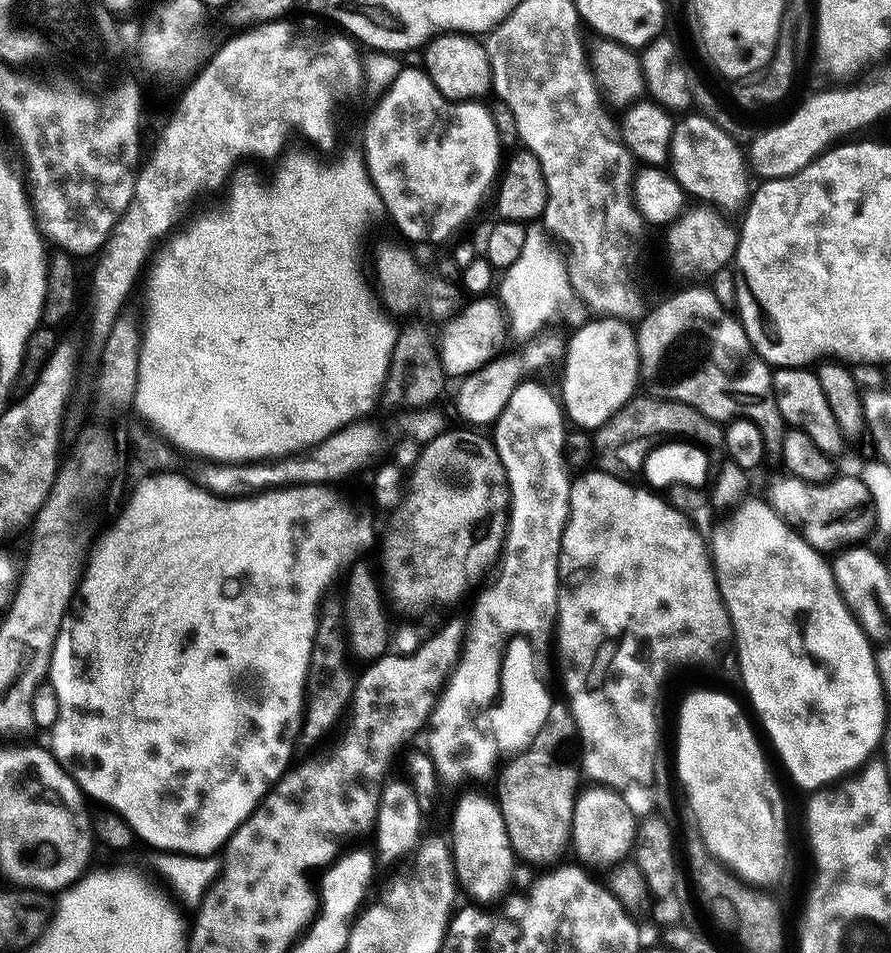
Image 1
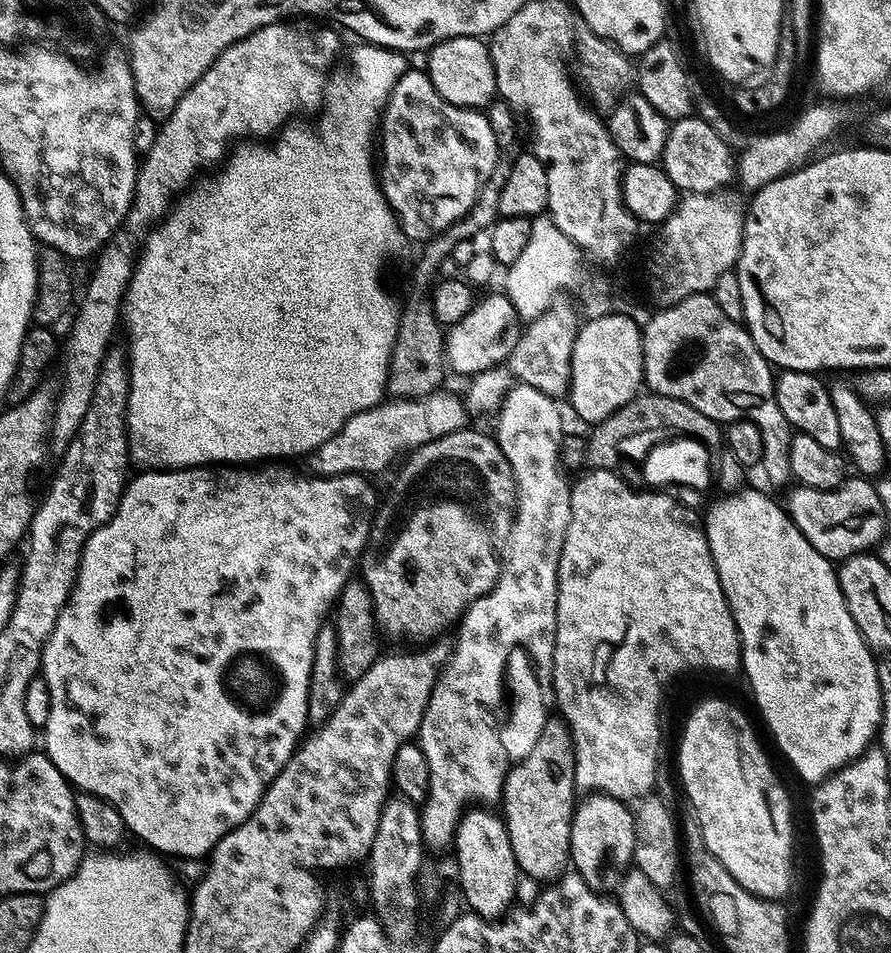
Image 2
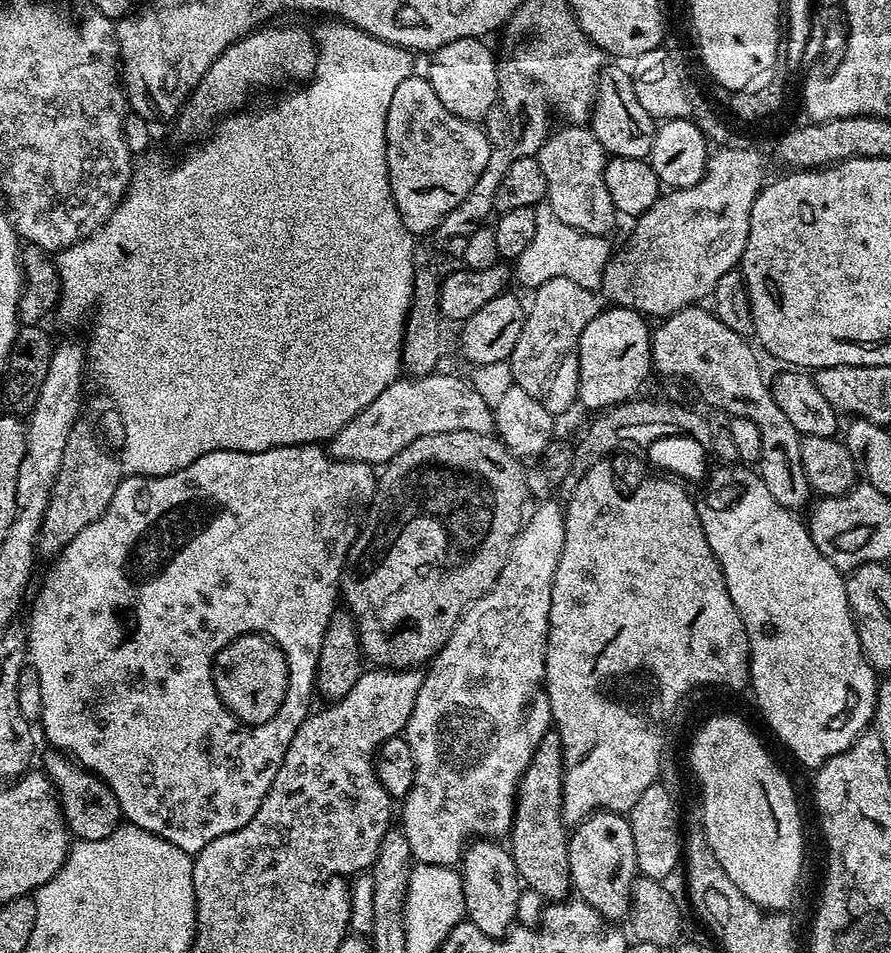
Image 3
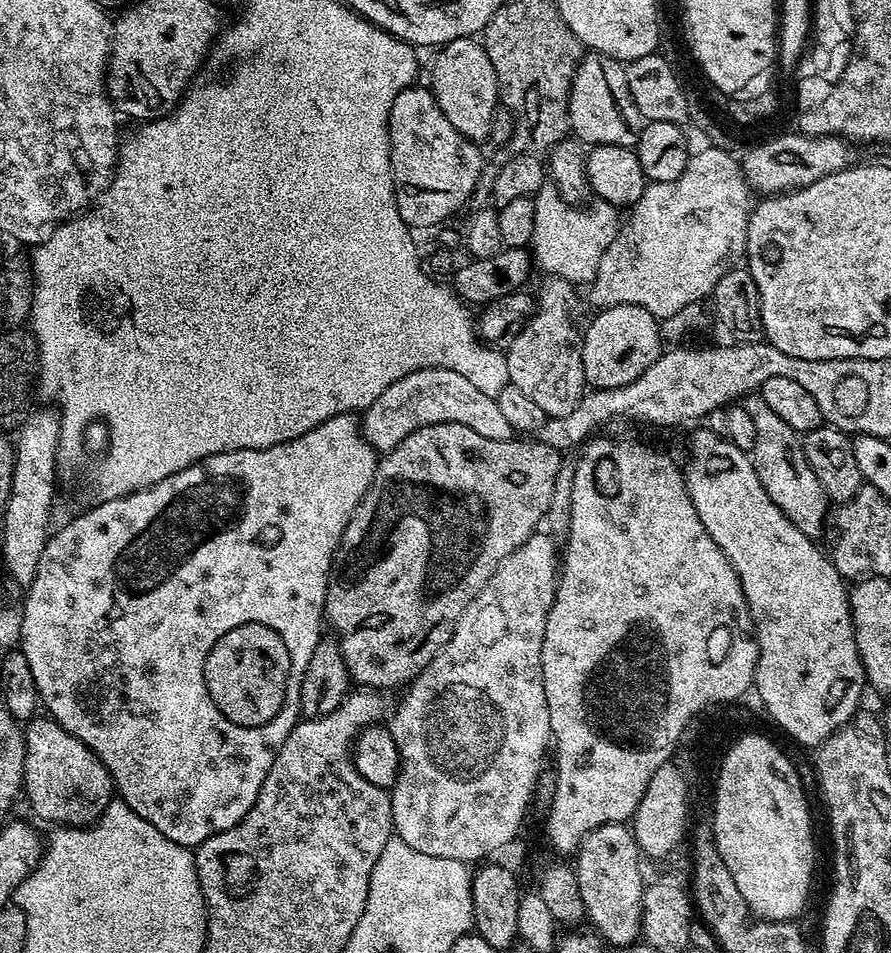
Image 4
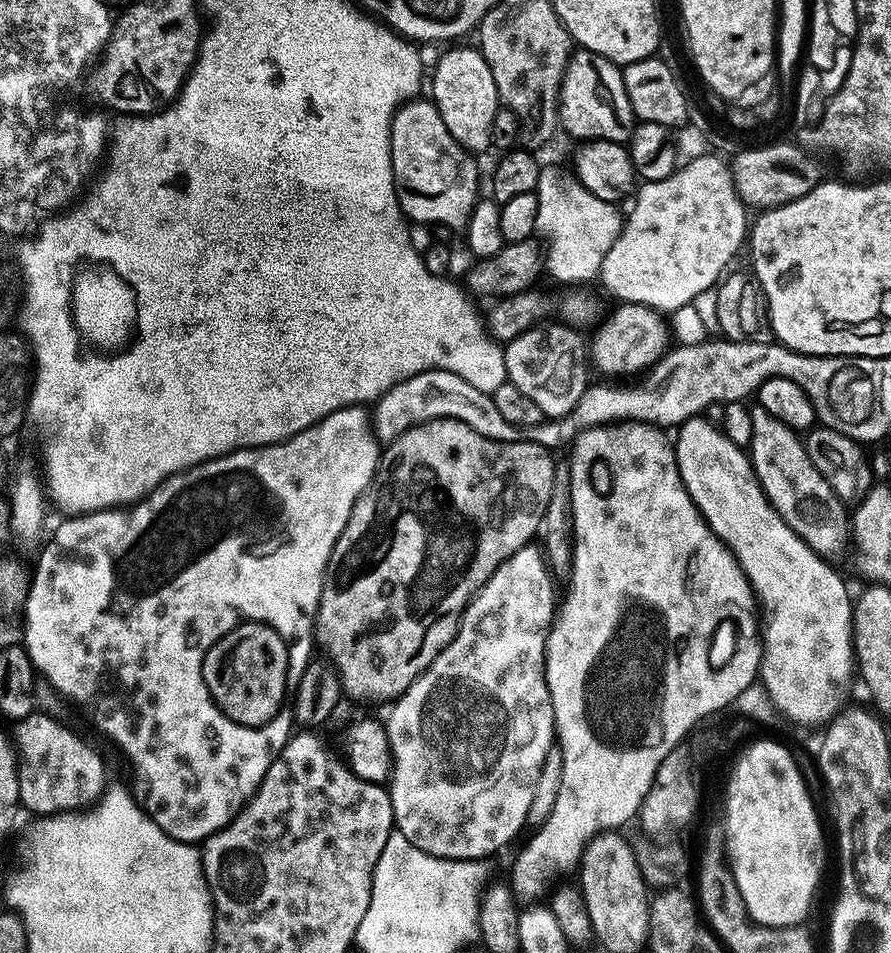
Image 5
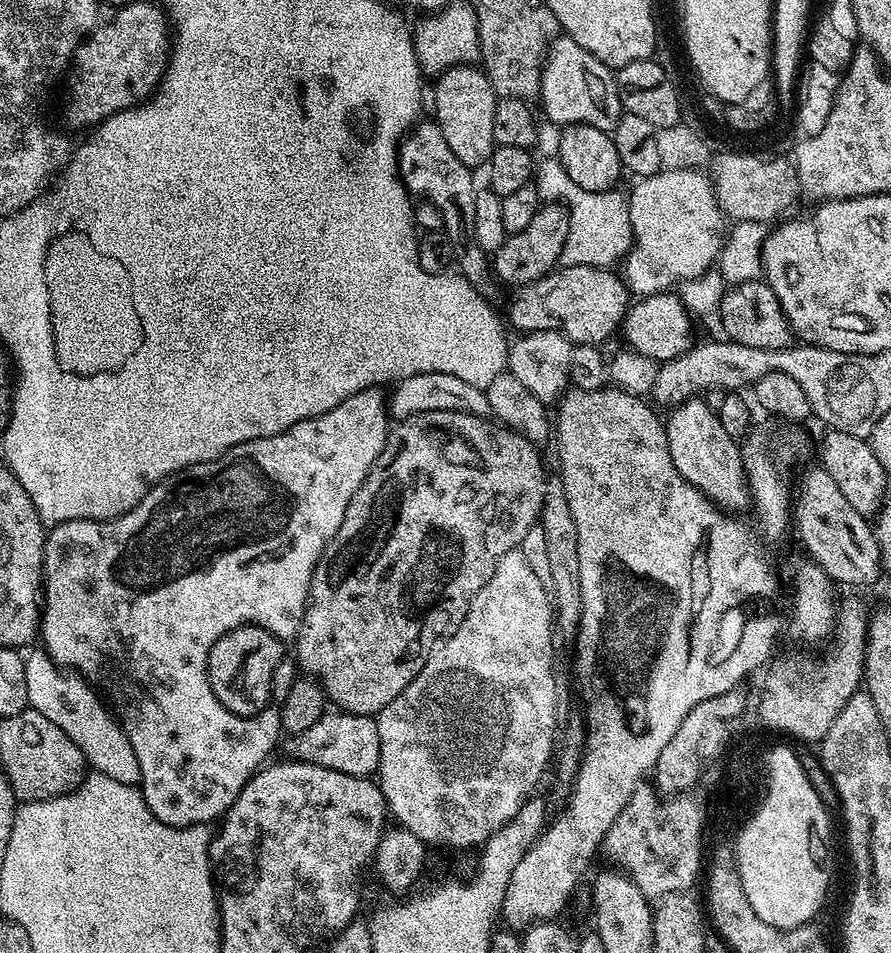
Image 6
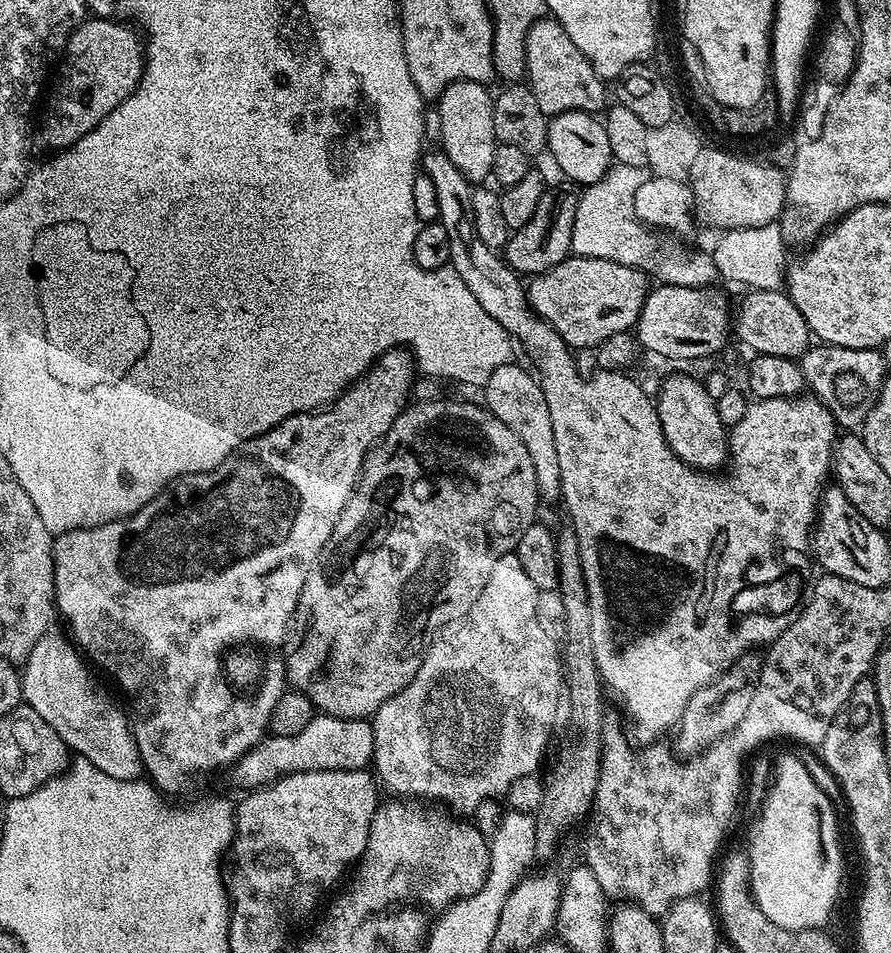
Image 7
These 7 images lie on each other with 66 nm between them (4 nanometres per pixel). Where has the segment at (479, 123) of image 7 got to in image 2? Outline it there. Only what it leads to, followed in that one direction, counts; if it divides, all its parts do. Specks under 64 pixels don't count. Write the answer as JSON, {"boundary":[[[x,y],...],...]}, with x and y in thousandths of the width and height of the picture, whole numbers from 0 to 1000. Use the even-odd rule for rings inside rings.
{"boundary":[[[515,38],[485,47],[479,51],[478,75],[487,94],[515,113],[547,114],[558,104],[557,75],[548,56],[548,46],[538,38]]]}

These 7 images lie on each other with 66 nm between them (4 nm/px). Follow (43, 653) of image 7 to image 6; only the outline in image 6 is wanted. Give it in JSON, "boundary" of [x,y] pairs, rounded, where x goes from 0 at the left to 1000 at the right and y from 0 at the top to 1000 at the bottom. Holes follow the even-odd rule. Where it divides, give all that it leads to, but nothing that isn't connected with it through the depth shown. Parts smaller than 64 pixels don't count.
{"boundary":[[[44,683],[30,685],[27,694],[31,742],[56,753],[56,758],[61,758],[61,762],[65,762],[65,766],[92,787],[102,809],[119,812],[119,816],[128,816],[128,821],[156,824],[159,804],[155,804],[150,783],[146,783],[146,774],[141,774],[135,757],[123,746],[113,727],[93,709],[62,697],[53,683]]]}

